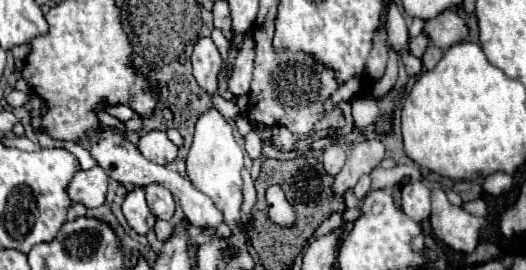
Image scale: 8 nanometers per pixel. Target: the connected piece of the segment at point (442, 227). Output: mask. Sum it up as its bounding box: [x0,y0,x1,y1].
[430,189,484,251]

